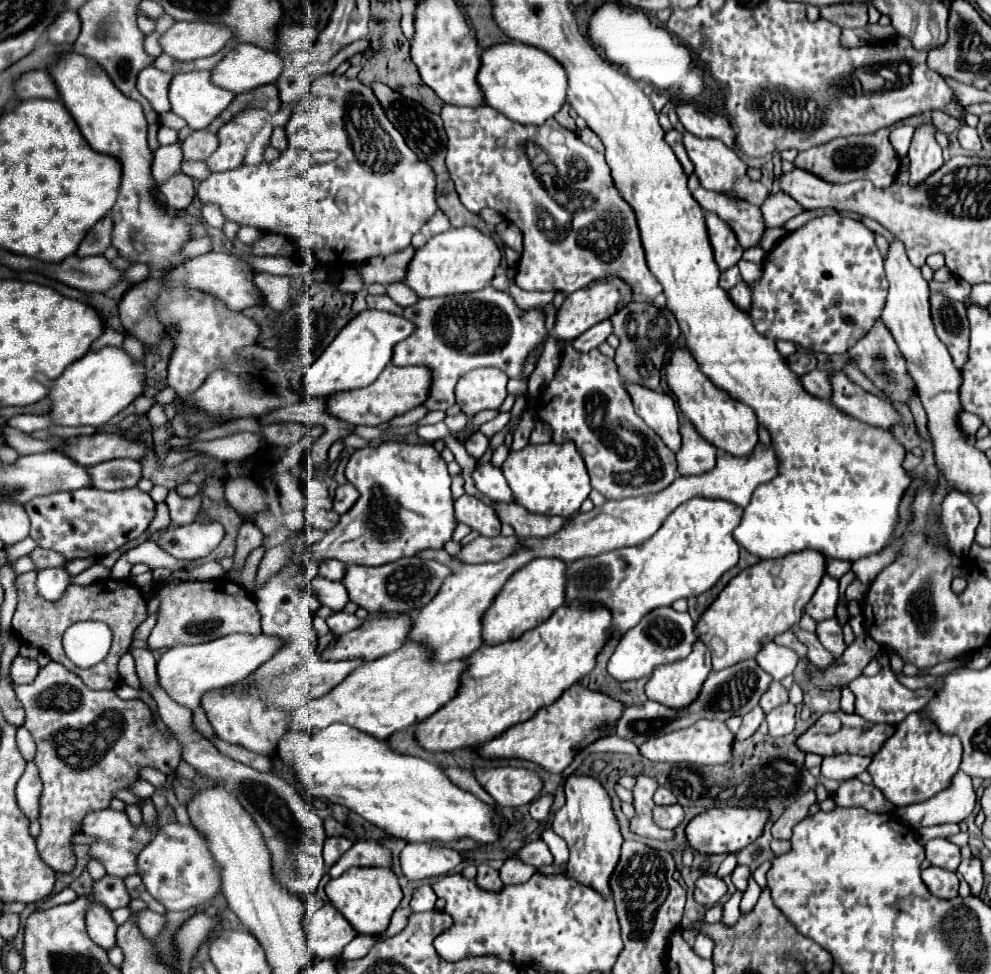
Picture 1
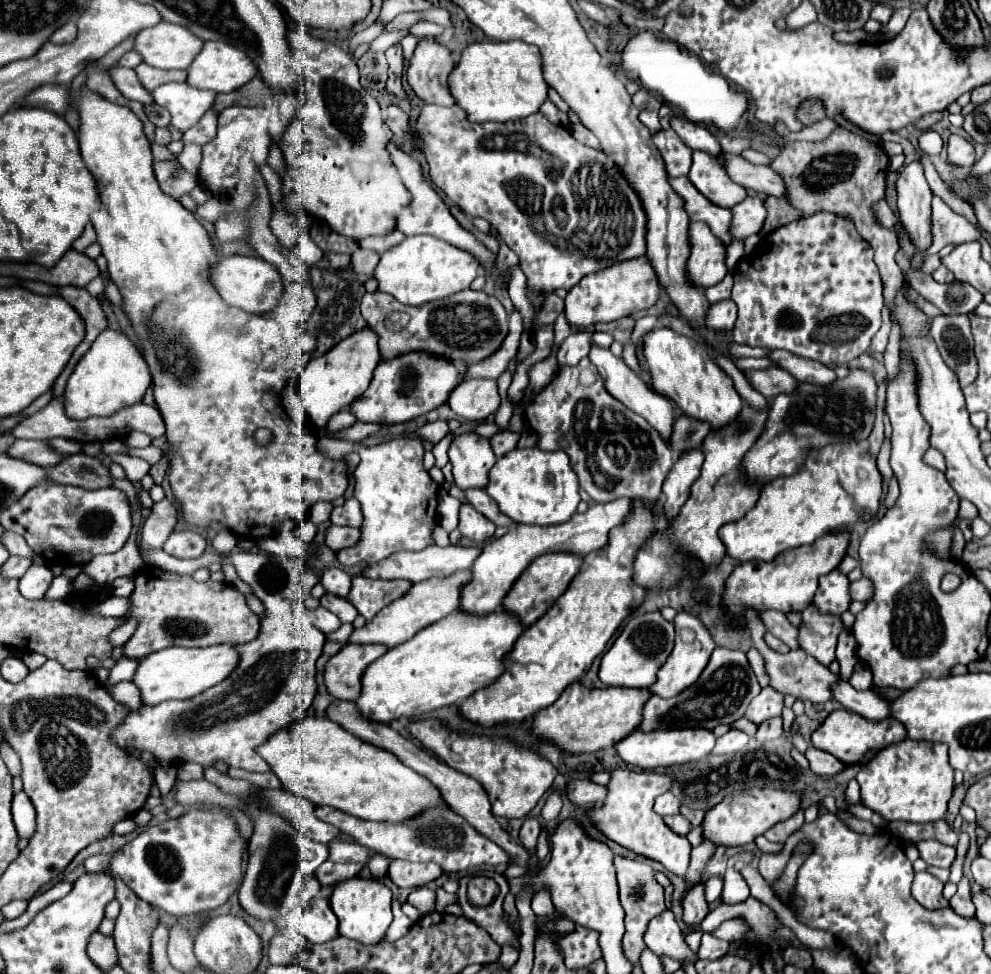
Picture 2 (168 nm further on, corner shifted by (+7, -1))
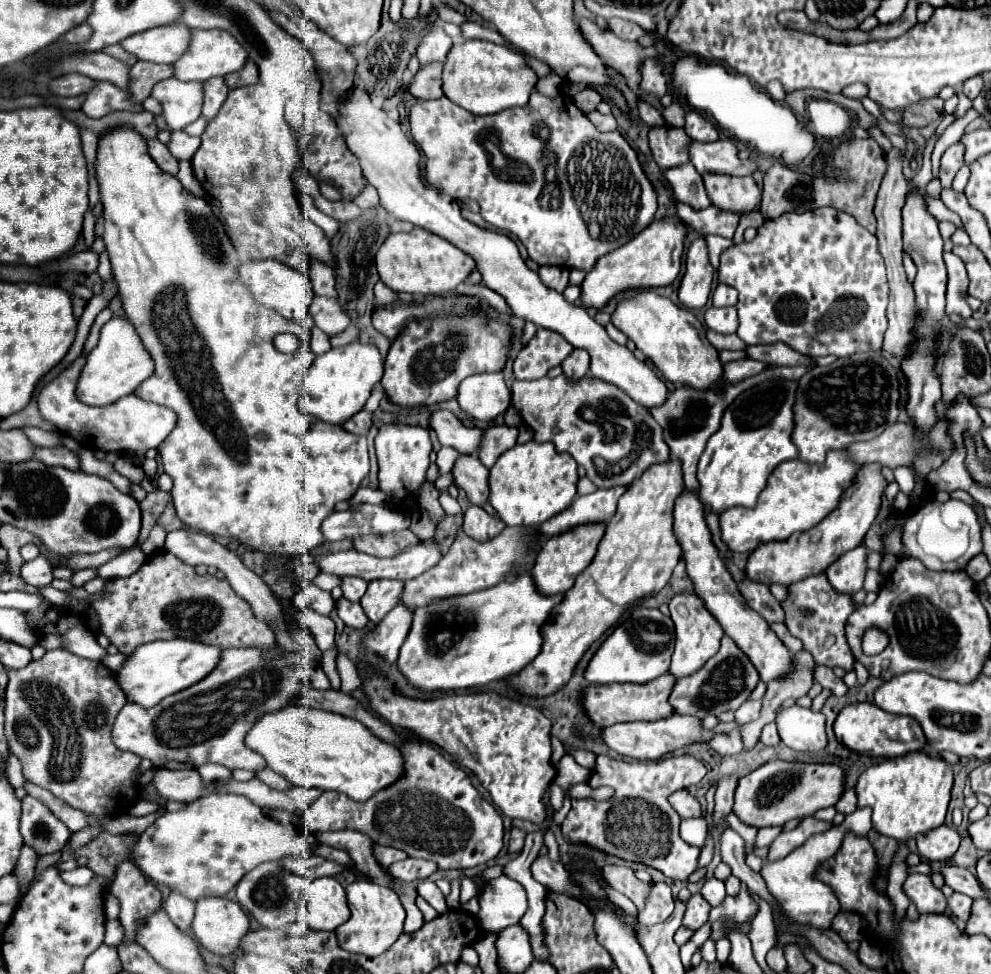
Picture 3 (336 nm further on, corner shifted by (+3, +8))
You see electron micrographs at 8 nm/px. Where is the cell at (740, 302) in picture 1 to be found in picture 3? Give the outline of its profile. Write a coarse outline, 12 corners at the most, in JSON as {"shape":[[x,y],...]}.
{"shape":[[709,307],[705,323],[715,333],[737,331],[735,307]]}

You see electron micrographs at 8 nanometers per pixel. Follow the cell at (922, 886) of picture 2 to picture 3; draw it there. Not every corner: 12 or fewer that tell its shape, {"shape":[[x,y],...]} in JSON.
{"shape":[[911,873],[903,889],[919,913],[943,913],[947,897],[929,875]]}

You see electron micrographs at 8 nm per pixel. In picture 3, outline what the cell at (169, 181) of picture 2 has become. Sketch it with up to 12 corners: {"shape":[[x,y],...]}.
{"shape":[[159,139],[147,141],[149,155],[165,173],[177,175],[179,161]]}

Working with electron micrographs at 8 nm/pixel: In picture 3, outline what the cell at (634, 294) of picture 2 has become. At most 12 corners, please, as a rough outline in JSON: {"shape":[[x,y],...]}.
{"shape":[[653,221],[581,283],[585,309],[671,285],[685,227]]}

